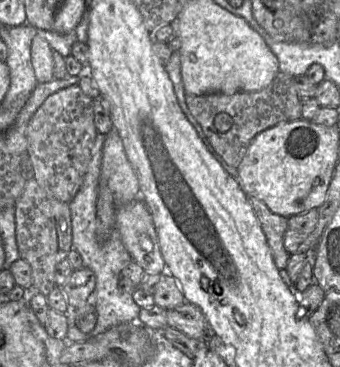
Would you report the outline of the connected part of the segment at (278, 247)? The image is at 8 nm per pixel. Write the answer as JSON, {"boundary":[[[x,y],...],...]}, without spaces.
{"boundary":[[[248,196],[248,200],[261,225],[276,267],[286,269],[290,254],[284,248],[284,234],[288,229],[288,218],[272,213],[261,200]]]}

